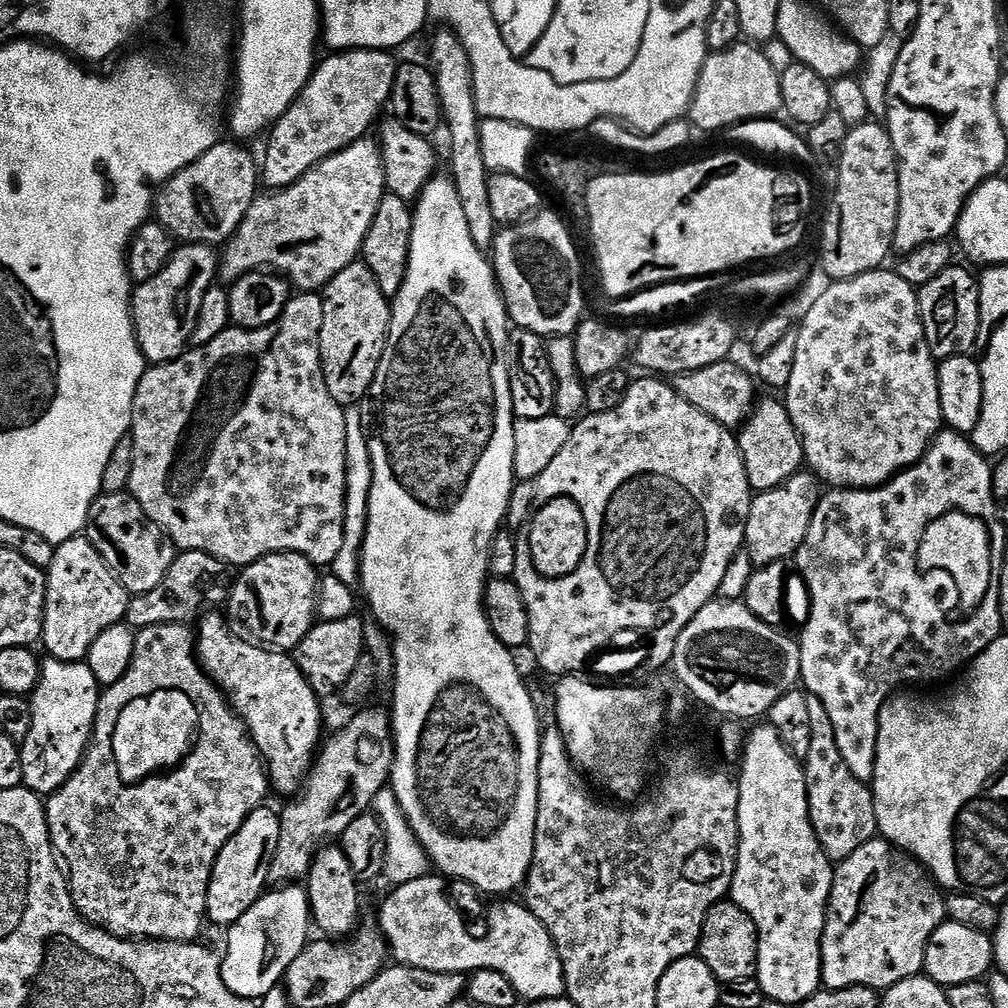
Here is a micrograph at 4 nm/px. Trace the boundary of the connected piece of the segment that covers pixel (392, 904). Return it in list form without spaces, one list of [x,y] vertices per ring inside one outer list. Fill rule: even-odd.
[[[429,874],[405,884],[397,884],[391,889],[392,893],[381,906],[378,927],[384,933],[391,959],[397,965],[431,972],[458,972],[461,974],[481,972],[484,968],[498,970],[498,974],[506,974],[506,978],[510,978],[519,999],[525,1000],[525,1002],[565,995],[564,971],[556,943],[552,941],[548,927],[528,909],[527,904],[523,902],[515,904],[512,898],[504,898],[493,903],[496,905],[489,910],[488,916],[486,915],[486,934],[482,938],[482,943],[476,944],[476,940],[471,940],[468,932],[464,932],[460,920],[456,920],[457,905],[453,901],[448,901],[448,896],[444,893],[443,882],[445,883],[439,875]]]

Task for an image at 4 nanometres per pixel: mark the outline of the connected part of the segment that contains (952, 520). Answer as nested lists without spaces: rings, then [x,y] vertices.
[[[958,511],[948,512],[938,518],[930,526],[926,526],[926,534],[922,534],[918,562],[922,562],[925,572],[938,570],[956,583],[956,588],[960,591],[960,604],[965,608],[965,613],[975,613],[986,598],[986,590],[990,590],[991,541],[988,525],[981,517]]]

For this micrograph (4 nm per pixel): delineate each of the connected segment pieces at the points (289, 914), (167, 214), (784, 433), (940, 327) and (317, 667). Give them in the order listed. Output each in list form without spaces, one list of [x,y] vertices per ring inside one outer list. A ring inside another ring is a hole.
[[[280,886],[265,891],[260,900],[227,929],[228,953],[223,953],[220,969],[228,989],[239,996],[263,998],[269,988],[277,987],[288,974],[288,948],[309,943],[308,924],[310,928],[308,894],[303,887]]]
[[[218,142],[159,189],[155,223],[185,244],[223,245],[238,230],[262,188],[262,168],[240,142]]]
[[[761,399],[753,408],[752,417],[739,429],[738,439],[746,466],[746,478],[753,493],[774,490],[805,467],[804,447],[783,399]]]
[[[953,266],[942,270],[938,278],[919,289],[920,317],[924,323],[926,342],[937,361],[951,356],[967,356],[980,339],[980,281],[964,268]]]
[[[359,615],[350,618],[338,618],[338,622],[317,622],[313,624],[310,634],[294,649],[296,665],[310,682],[317,696],[327,698],[343,689],[344,683],[354,674],[358,662],[366,656],[366,631]]]

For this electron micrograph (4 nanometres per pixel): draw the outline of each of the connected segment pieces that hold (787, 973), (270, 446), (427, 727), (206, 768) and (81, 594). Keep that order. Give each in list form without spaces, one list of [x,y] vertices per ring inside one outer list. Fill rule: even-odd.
[[[764,722],[746,736],[746,743],[742,749],[742,761],[744,765],[740,768],[738,783],[740,786],[740,801],[738,802],[738,830],[740,831],[740,845],[736,851],[736,869],[732,879],[732,891],[730,899],[754,922],[754,926],[760,931],[760,945],[758,946],[758,962],[756,963],[755,979],[760,981],[765,997],[776,1004],[796,1004],[803,1005],[806,998],[810,998],[816,992],[821,991],[822,981],[822,934],[824,933],[824,919],[828,913],[828,899],[832,893],[832,877],[834,875],[833,861],[822,850],[822,846],[816,837],[816,831],[812,825],[812,819],[808,813],[808,783],[804,777],[804,765],[797,760],[796,756],[782,742],[778,730],[774,730],[772,725]]]
[[[315,292],[296,294],[289,299],[282,314],[270,326],[238,328],[229,326],[214,342],[201,348],[189,347],[177,360],[151,365],[138,382],[132,407],[130,435],[134,446],[134,470],[130,470],[127,491],[142,506],[177,549],[185,552],[205,552],[225,566],[253,564],[275,552],[302,554],[312,564],[331,566],[338,558],[344,541],[346,518],[346,418],[345,409],[330,394],[324,381],[320,361],[320,331],[324,317],[324,297]]]
[[[432,179],[414,204],[406,278],[402,282],[402,290],[398,290],[390,304],[392,321],[388,327],[388,345],[384,348],[384,356],[380,360],[370,393],[371,399],[376,399],[376,429],[371,429],[368,438],[373,479],[368,503],[368,525],[364,545],[360,548],[358,588],[362,596],[364,591],[364,596],[372,607],[373,618],[381,624],[377,625],[391,637],[391,659],[396,660],[396,685],[392,688],[392,708],[390,707],[394,737],[390,787],[400,803],[400,809],[404,811],[413,834],[420,840],[420,845],[427,852],[437,873],[445,877],[457,876],[458,879],[496,896],[492,898],[504,898],[512,894],[515,888],[517,891],[527,880],[534,858],[538,818],[538,762],[542,735],[542,723],[540,724],[540,716],[536,713],[536,704],[520,677],[520,668],[512,657],[515,656],[513,649],[507,648],[494,634],[488,620],[488,610],[484,607],[484,589],[490,579],[488,559],[492,557],[492,543],[502,531],[512,490],[518,483],[514,470],[514,426],[517,419],[512,415],[508,373],[510,321],[508,306],[504,302],[500,285],[496,283],[496,274],[489,257],[470,234],[470,222],[466,222],[466,210],[462,210],[460,190],[451,179],[440,179]]]
[[[159,624],[158,626],[141,628],[135,635],[136,641],[134,642],[133,657],[130,659],[129,669],[126,670],[122,678],[118,679],[118,682],[114,682],[113,685],[105,687],[101,691],[96,724],[92,727],[92,738],[88,742],[87,750],[84,751],[80,767],[57,792],[47,797],[44,813],[48,819],[48,833],[52,839],[52,847],[57,857],[66,865],[68,888],[72,892],[74,906],[88,923],[94,925],[95,928],[104,928],[115,936],[134,940],[192,942],[199,937],[196,935],[203,930],[204,924],[206,925],[208,887],[214,870],[214,862],[218,858],[222,846],[226,846],[226,842],[230,842],[230,838],[242,826],[242,822],[246,822],[246,818],[251,812],[261,808],[267,801],[264,799],[267,798],[268,792],[270,793],[268,769],[260,757],[260,751],[257,750],[256,744],[252,741],[248,727],[244,725],[238,713],[232,709],[232,705],[229,704],[220,685],[215,680],[211,680],[208,673],[200,667],[200,661],[196,655],[193,629],[186,624]],[[152,696],[164,696],[164,700],[154,700],[156,710],[162,714],[160,718],[156,718],[156,720],[160,720],[156,724],[160,724],[162,736],[164,736],[164,760],[162,760],[164,764],[154,766],[152,770],[148,770],[146,774],[142,774],[138,778],[130,778],[130,776],[124,776],[122,768],[120,768],[120,766],[132,766],[132,764],[120,762],[122,758],[118,756],[118,750],[116,750],[116,730],[118,728],[112,728],[112,724],[114,724],[112,716],[116,716],[114,710],[126,710],[134,702],[150,700]]]
[[[81,534],[55,545],[56,553],[46,569],[44,635],[42,645],[53,660],[87,661],[88,651],[104,630],[121,623],[128,614],[130,593],[108,569],[102,554]]]

